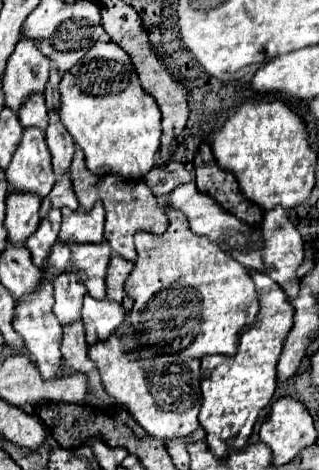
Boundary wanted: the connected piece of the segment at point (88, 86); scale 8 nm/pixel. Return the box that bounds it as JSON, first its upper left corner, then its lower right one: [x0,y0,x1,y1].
[60,42,160,178]

